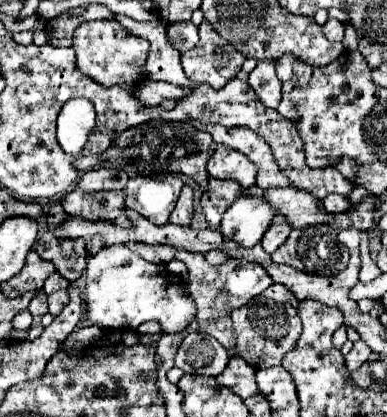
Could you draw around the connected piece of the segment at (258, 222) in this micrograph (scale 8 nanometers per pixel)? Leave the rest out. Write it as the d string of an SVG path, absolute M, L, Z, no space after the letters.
M241 196L223 214L221 232L239 246L255 246L261 242L267 226L271 226L277 212L265 198Z

